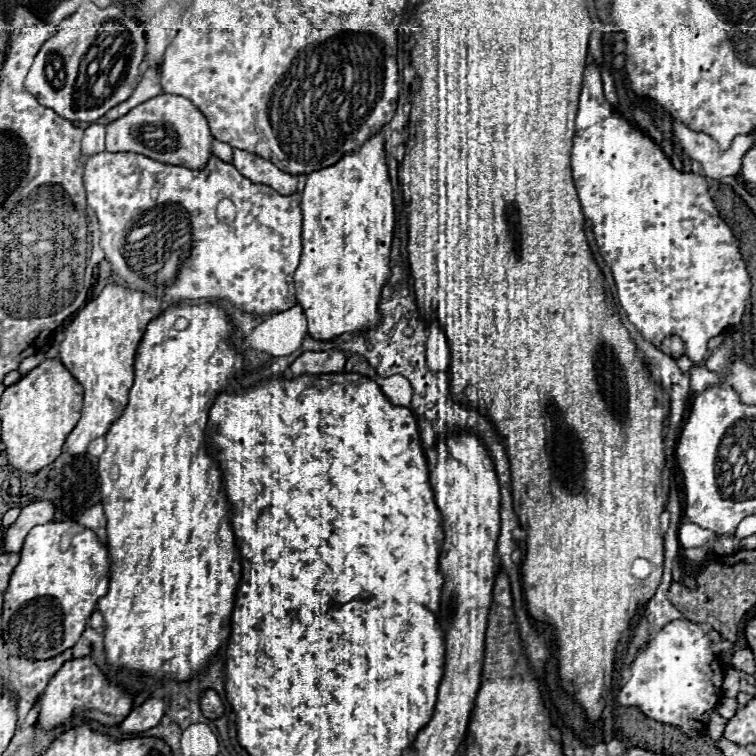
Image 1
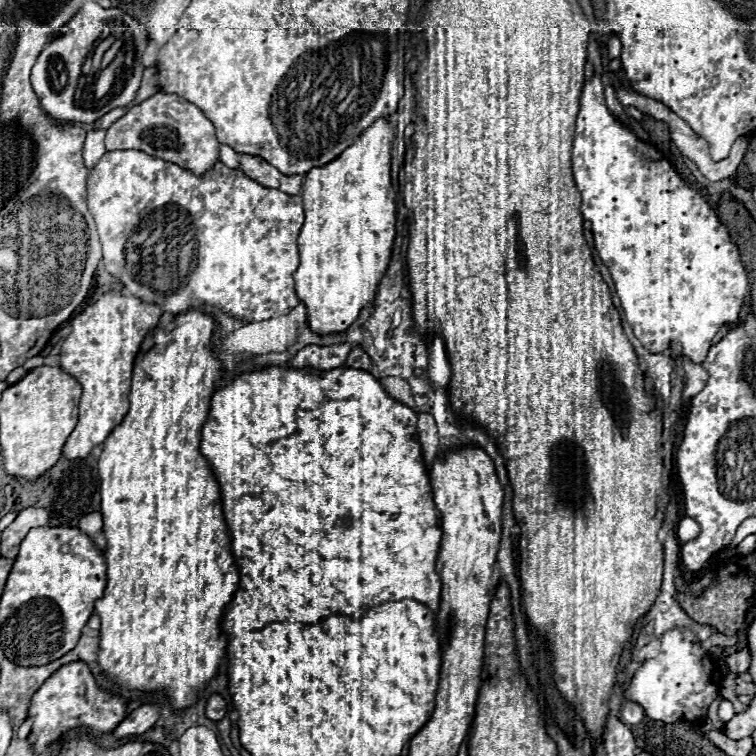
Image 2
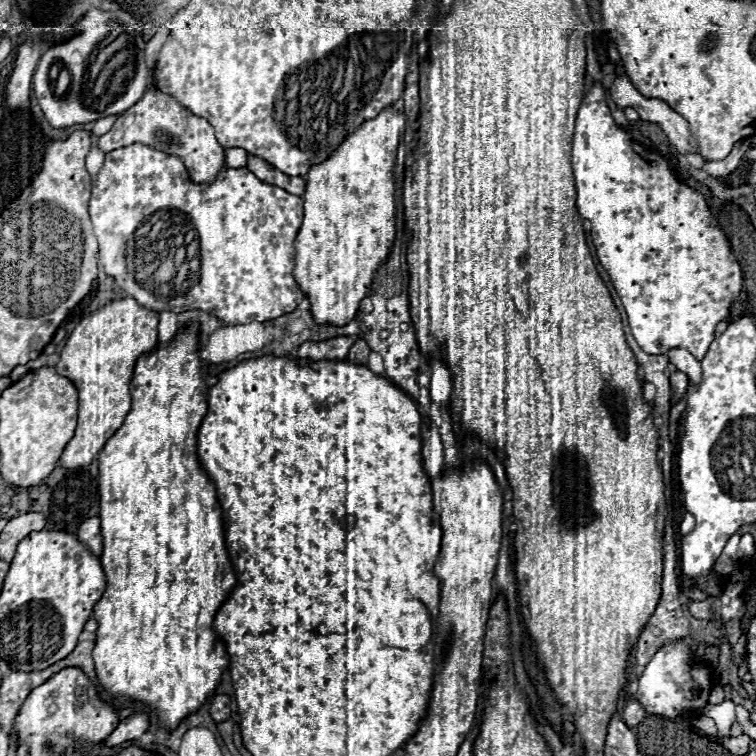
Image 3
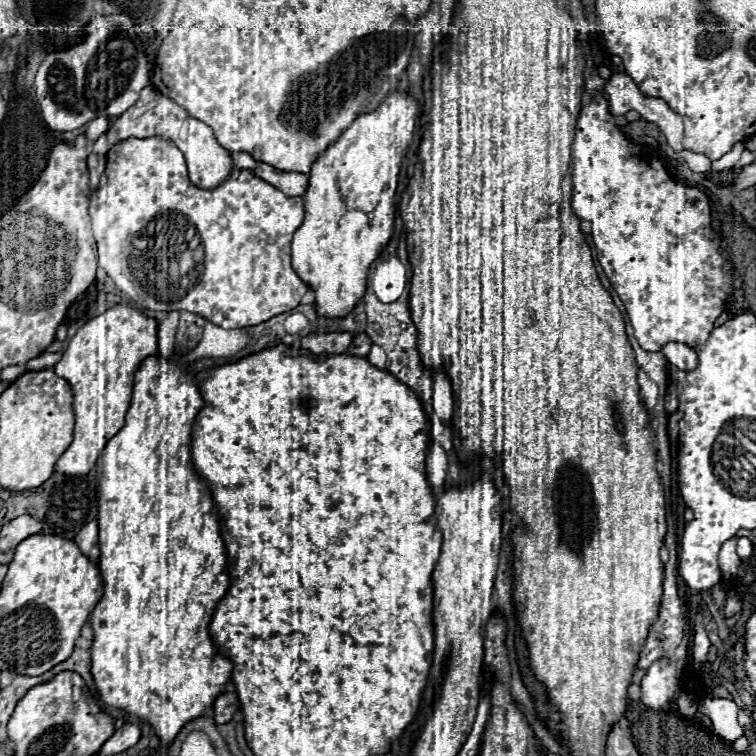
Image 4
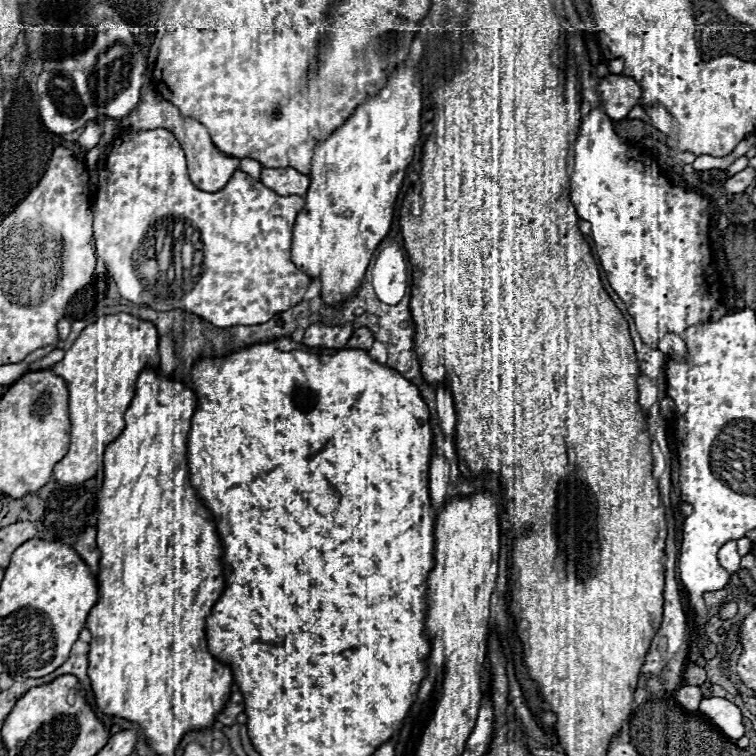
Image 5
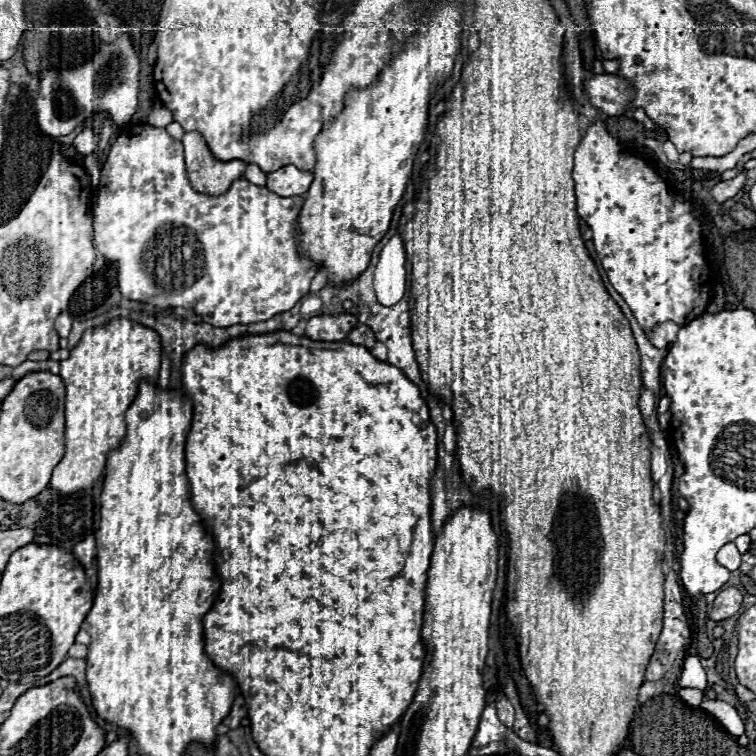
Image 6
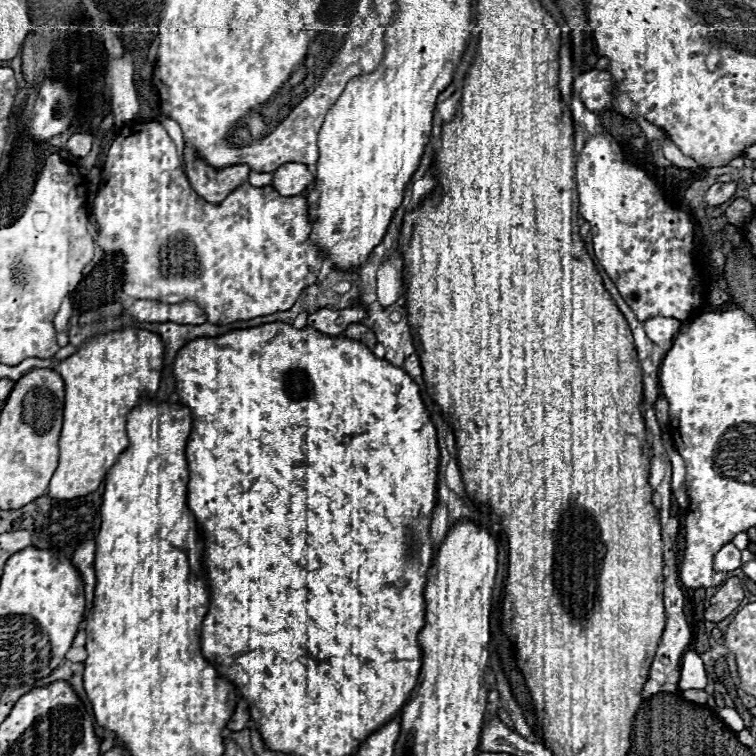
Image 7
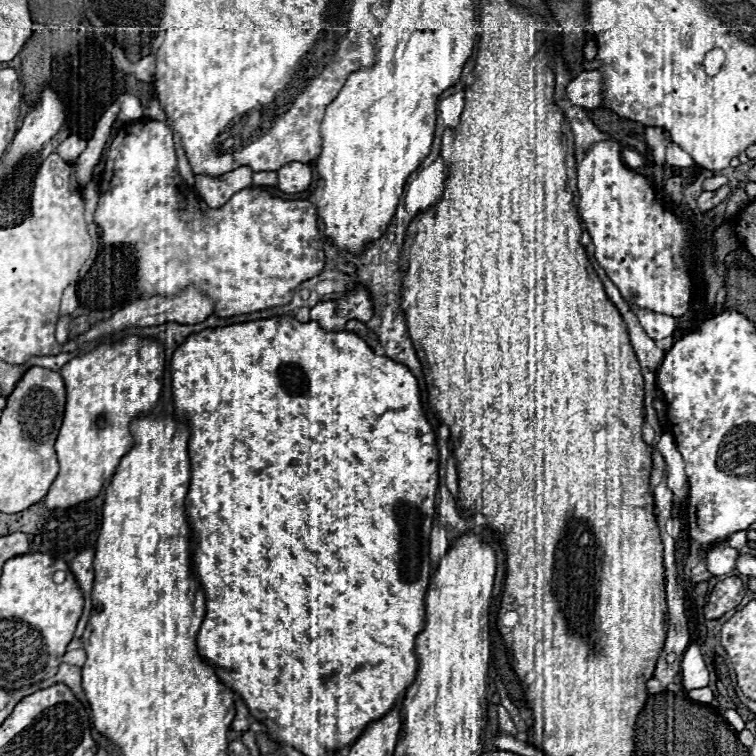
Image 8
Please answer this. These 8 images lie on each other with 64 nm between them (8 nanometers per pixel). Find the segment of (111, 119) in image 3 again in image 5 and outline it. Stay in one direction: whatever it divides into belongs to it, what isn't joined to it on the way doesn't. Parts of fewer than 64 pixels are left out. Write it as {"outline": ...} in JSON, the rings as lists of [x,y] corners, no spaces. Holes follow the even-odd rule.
{"outline":[[[90,122],[90,124],[84,128],[84,132],[80,134],[78,144],[84,146],[86,150],[90,150],[90,148],[94,148],[94,146],[100,142],[100,138],[102,138],[102,124]]]}

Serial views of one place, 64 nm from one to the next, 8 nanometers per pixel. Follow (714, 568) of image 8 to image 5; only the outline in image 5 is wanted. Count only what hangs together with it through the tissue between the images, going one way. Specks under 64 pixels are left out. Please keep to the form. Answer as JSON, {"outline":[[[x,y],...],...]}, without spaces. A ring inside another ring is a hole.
{"outline":[[[734,540],[726,542],[726,544],[720,548],[718,560],[720,560],[720,564],[722,564],[730,574],[734,574],[734,572],[740,568],[740,554],[736,552],[736,542],[734,542]]]}

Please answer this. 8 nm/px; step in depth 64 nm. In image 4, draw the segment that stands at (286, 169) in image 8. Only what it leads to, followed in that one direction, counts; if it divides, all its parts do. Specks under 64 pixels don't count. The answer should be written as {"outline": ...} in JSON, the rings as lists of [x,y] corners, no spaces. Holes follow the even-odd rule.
{"outline":[[[256,162],[254,174],[262,178],[264,182],[272,184],[274,188],[282,190],[286,196],[302,196],[308,186],[308,176],[306,174],[296,174],[296,172],[282,172],[272,168],[266,162]]]}

